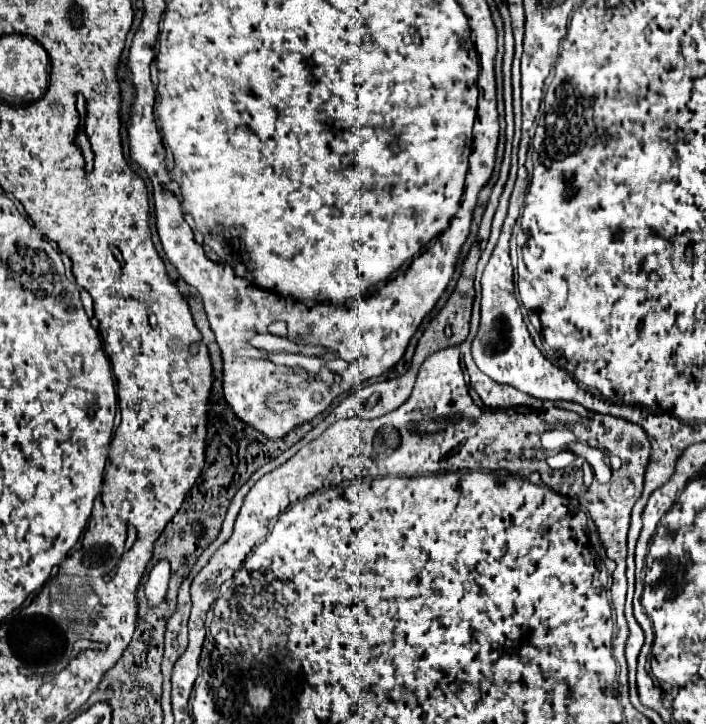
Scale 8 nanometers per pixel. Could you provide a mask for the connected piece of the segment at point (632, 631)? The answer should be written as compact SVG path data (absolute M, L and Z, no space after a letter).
M629 621L627 627L629 627L629 639L625 643L625 651L641 651L641 647L643 647L643 631L641 631L639 623Z

